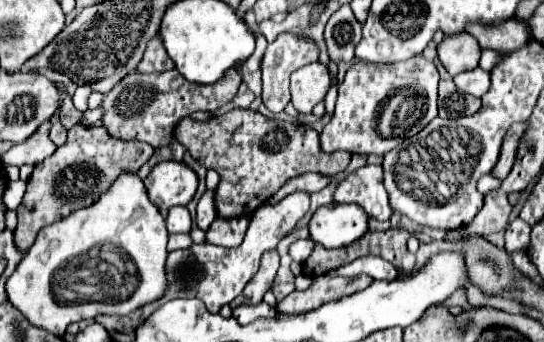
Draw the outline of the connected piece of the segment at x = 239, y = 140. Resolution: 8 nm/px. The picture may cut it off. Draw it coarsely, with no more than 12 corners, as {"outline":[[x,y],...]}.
{"outline":[[250,109],[174,137],[220,175],[216,213],[254,213],[288,179],[336,175],[314,129]]}

